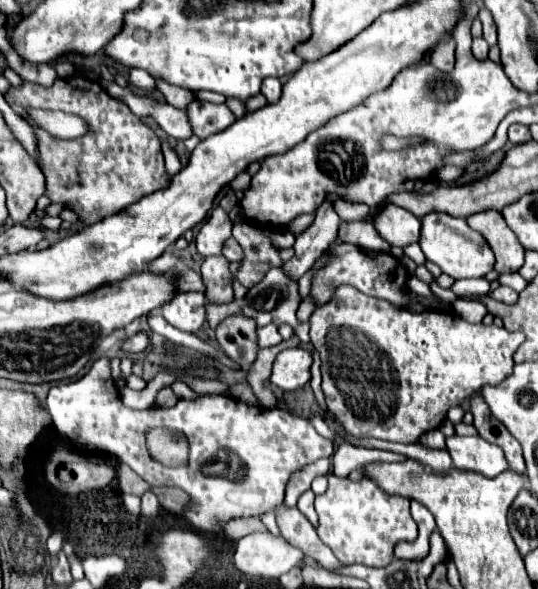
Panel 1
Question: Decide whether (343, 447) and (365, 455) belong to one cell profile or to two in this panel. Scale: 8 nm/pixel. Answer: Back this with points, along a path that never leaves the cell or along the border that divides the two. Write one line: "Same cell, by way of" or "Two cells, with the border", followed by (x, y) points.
Same cell, by way of (354, 454)

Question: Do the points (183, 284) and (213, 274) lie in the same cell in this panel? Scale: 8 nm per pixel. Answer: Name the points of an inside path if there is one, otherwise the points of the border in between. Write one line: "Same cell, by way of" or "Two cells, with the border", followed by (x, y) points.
Two cells, with the border (201, 272), (203, 275), (203, 282), (206, 282), (207, 285), (207, 289), (205, 292)

